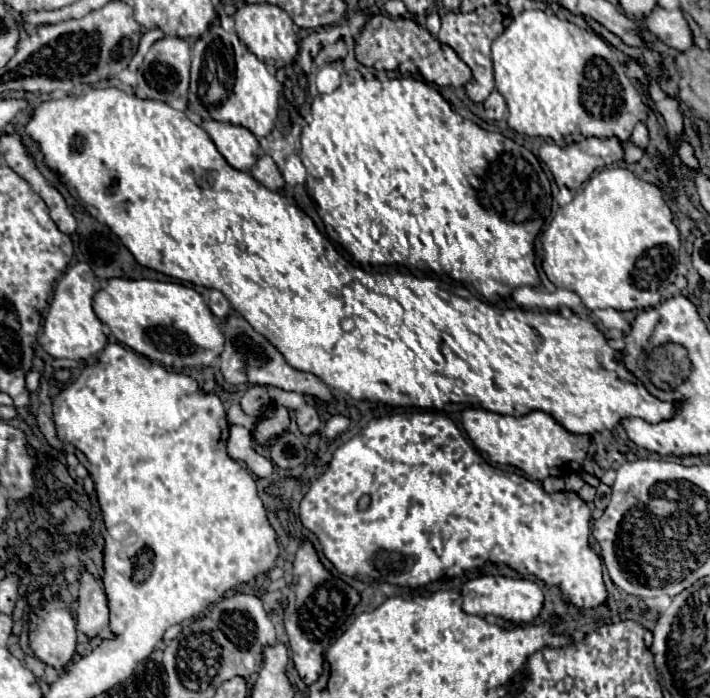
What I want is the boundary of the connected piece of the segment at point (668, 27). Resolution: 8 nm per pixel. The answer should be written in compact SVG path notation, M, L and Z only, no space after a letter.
M656 6L650 14L644 16L642 22L646 30L650 30L660 42L674 50L688 50L692 46L692 34L680 10L666 10Z

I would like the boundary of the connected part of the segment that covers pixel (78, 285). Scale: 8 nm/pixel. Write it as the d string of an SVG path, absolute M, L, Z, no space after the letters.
M78 262L70 266L60 282L56 284L54 298L50 302L50 310L44 320L44 332L40 336L42 348L54 358L70 358L70 360L90 360L106 346L106 334L102 330L100 318L94 314L94 294L98 288L94 286L94 272L86 262Z

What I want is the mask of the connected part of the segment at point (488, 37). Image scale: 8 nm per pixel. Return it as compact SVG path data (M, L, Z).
M498 4L476 8L470 14L460 14L460 12L442 14L442 28L438 32L438 40L454 48L454 52L470 66L472 80L466 84L466 94L472 102L484 102L494 90L494 68L490 58L490 46L494 38L502 34L502 30L504 30L504 14L500 12Z

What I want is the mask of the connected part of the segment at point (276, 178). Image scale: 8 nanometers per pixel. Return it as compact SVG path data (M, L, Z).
M262 154L262 156L258 158L258 162L256 162L256 166L250 170L250 174L252 174L258 182L262 182L266 188L270 188L270 190L274 190L274 192L280 192L280 190L284 188L284 178L282 178L278 166L274 164L274 160L272 160L268 154Z

